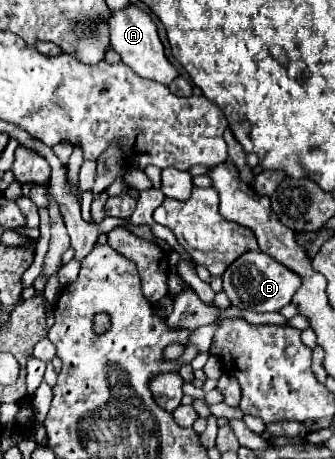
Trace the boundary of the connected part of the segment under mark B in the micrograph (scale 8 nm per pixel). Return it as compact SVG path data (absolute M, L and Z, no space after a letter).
M250 251L238 257L238 261L234 261L230 269L226 269L226 273L222 275L222 281L224 281L224 291L234 307L250 309L258 313L280 311L284 305L290 303L292 295L298 291L302 283L302 279L294 271L286 269L282 263L274 261L262 251Z

